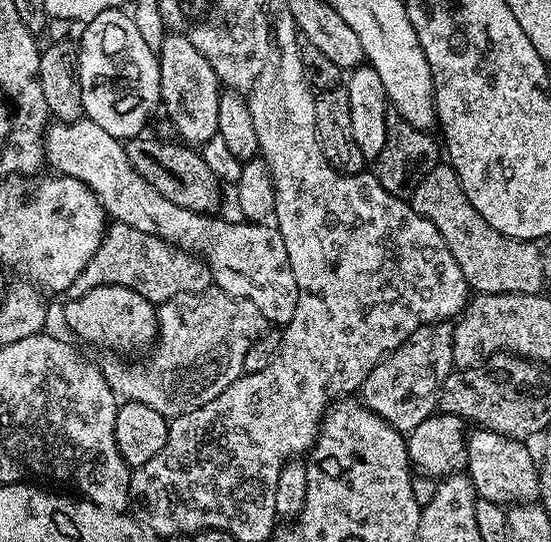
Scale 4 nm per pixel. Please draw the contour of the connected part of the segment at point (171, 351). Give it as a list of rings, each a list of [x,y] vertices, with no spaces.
[[[209,290],[193,295],[187,303],[174,299],[159,305],[156,337],[144,364],[140,360],[127,364],[124,361],[127,359],[108,354],[98,367],[121,401],[142,402],[142,406],[150,406],[150,410],[158,410],[158,414],[169,418],[181,416],[212,400],[212,376],[231,368],[239,369],[248,348],[259,339],[264,327],[264,315],[254,302],[235,300],[219,290]]]

